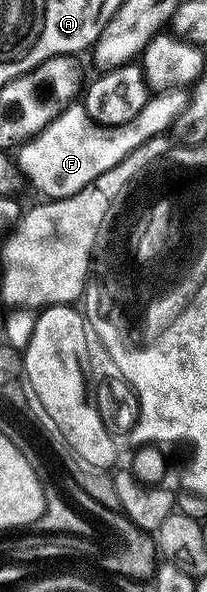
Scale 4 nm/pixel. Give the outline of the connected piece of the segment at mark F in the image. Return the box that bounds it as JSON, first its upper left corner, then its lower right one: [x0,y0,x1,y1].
[16,90,188,200]

